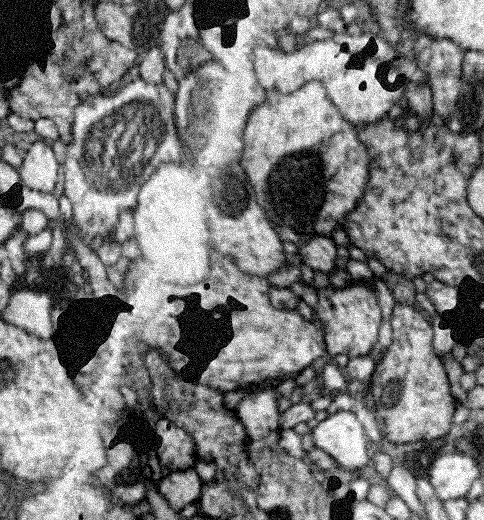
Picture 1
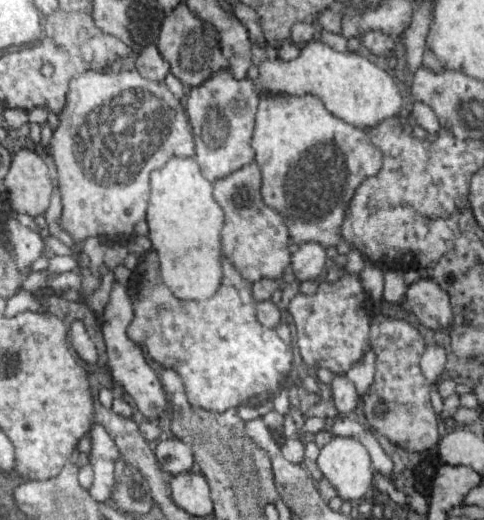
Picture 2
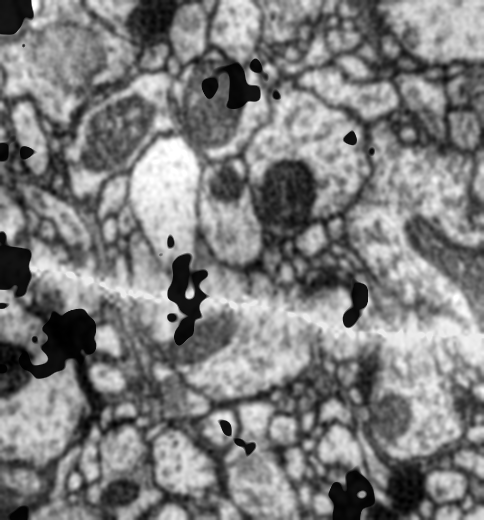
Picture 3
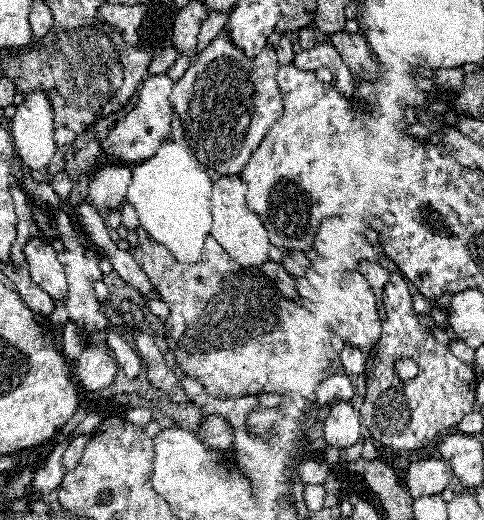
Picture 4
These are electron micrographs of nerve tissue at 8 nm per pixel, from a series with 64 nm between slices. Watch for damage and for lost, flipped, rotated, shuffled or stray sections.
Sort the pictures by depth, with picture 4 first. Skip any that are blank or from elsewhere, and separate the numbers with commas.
4, 3, 1, 2

